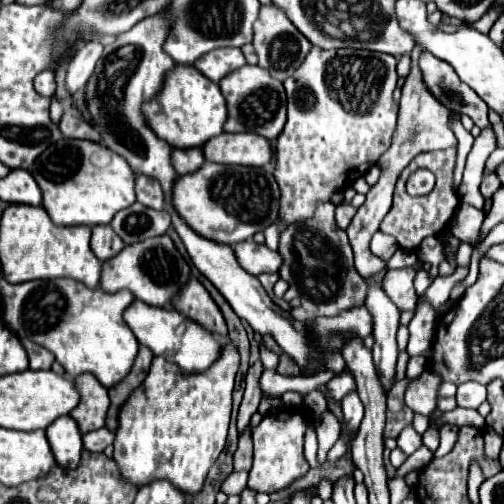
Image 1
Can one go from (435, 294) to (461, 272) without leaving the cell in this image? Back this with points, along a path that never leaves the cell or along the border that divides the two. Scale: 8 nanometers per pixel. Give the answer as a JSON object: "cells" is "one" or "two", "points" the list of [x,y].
{"cells":"one","points":[[448,283]]}

